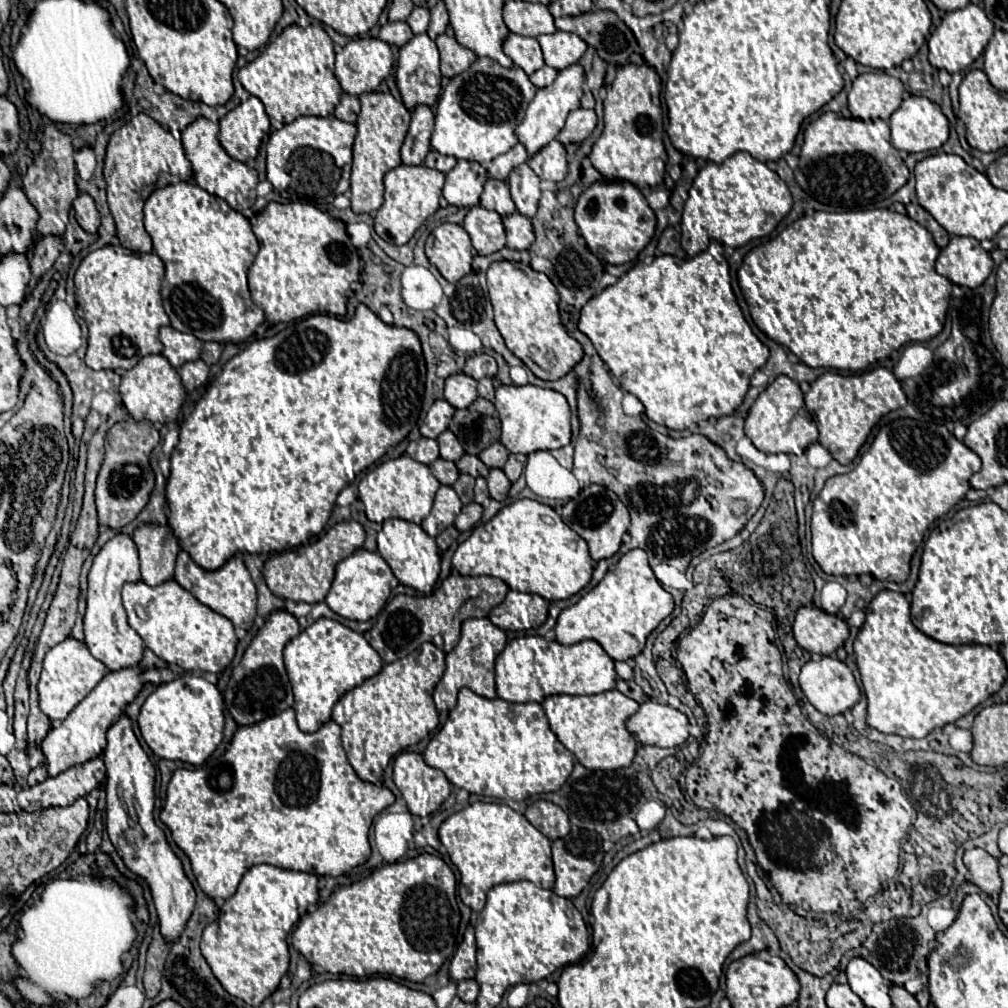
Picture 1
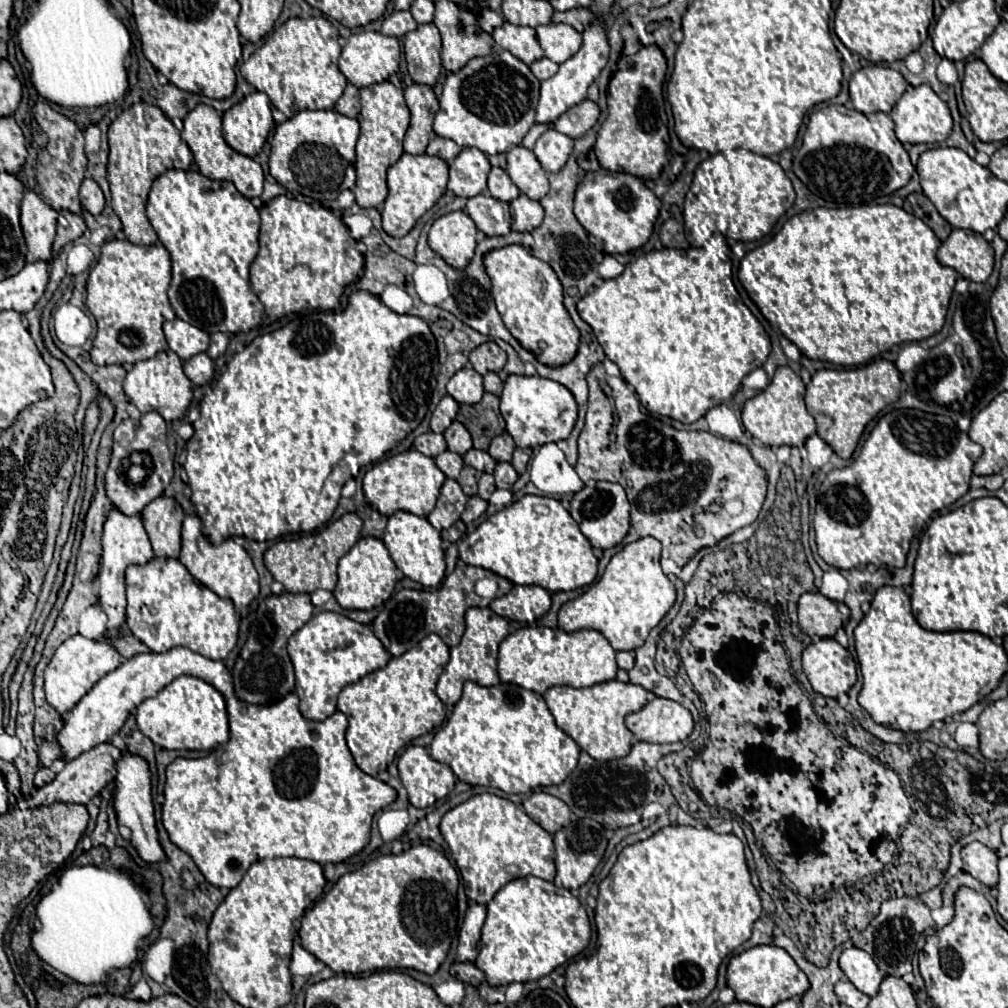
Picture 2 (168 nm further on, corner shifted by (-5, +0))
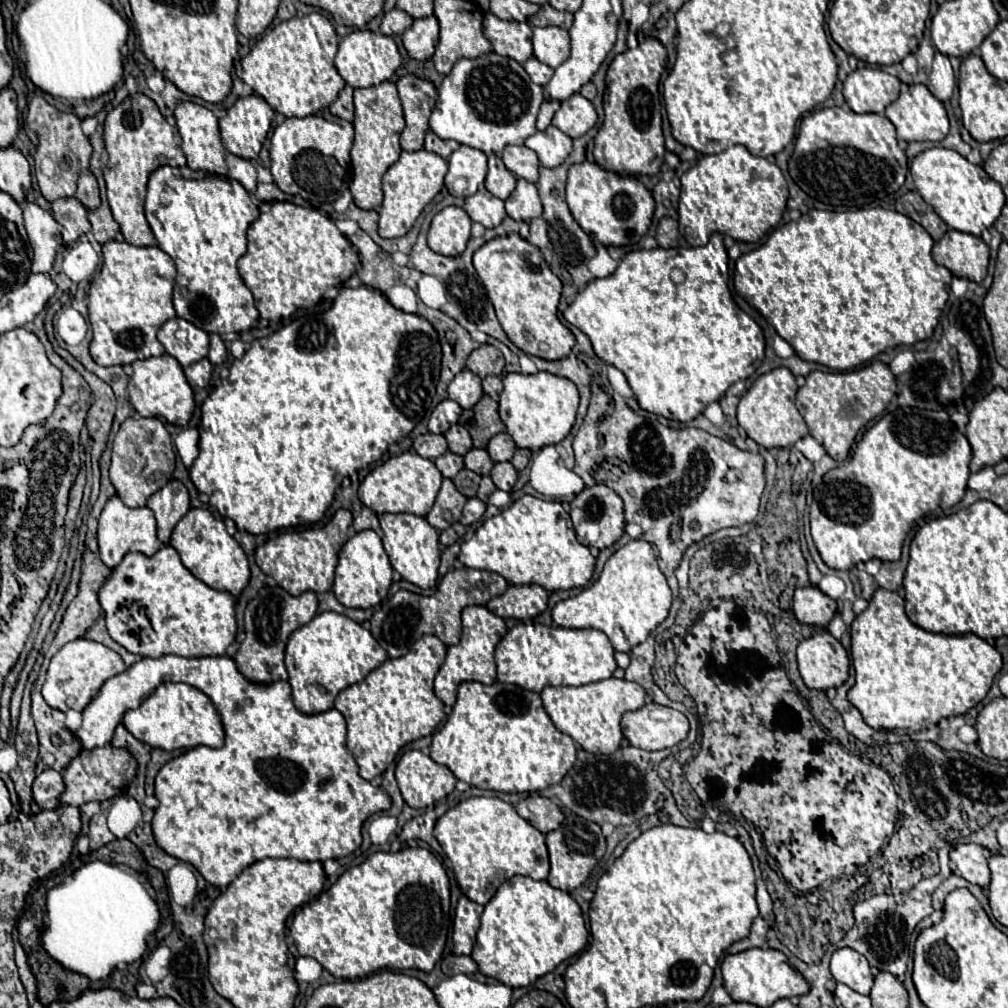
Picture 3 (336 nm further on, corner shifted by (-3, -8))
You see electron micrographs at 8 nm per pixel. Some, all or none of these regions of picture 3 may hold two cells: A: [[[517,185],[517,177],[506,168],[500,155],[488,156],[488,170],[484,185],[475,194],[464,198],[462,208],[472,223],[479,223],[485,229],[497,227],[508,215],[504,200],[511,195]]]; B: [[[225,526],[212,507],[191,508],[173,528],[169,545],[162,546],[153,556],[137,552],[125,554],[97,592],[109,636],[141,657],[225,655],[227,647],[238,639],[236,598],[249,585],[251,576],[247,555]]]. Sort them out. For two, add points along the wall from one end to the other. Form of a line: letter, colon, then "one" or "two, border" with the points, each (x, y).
A: two, border (483, 185), (493, 194), (503, 201)
B: two, border (169, 545), (176, 551), (180, 561), (196, 577), (216, 589), (229, 591), (236, 597)

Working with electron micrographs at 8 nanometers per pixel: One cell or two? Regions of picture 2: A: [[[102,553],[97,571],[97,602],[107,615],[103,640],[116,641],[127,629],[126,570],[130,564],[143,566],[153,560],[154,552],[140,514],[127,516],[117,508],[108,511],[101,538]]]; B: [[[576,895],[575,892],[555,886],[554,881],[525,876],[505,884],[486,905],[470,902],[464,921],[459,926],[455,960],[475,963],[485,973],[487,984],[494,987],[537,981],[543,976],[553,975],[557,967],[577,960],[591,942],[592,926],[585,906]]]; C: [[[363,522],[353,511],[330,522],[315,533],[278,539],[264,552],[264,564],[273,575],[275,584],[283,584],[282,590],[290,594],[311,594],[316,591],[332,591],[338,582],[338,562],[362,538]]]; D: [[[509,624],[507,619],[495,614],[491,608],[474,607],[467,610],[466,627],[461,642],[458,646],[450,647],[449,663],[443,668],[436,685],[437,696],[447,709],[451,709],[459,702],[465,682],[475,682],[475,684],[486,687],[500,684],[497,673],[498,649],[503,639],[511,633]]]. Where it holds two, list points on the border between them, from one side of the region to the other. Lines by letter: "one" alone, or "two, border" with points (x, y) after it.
A: one
B: two, border (486, 905), (486, 913), (480, 930), (479, 949), (475, 962)
C: one
D: one

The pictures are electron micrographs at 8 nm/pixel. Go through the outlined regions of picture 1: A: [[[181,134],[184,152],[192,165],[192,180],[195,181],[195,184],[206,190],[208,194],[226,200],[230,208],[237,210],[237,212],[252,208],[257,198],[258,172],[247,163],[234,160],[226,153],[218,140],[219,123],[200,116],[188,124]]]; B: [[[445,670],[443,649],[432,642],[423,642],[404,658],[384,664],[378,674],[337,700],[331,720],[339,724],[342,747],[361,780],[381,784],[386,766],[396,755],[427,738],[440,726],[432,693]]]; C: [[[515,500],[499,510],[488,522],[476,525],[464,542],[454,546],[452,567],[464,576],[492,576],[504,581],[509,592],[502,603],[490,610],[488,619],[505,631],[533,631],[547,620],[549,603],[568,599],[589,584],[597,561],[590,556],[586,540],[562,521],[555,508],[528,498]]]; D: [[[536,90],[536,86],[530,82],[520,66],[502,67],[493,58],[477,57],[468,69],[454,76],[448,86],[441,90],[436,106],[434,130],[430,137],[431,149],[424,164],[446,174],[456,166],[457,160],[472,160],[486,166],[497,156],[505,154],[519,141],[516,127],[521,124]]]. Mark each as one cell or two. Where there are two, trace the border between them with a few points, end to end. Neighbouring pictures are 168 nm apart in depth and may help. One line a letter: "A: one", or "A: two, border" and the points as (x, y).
A: one
B: one
C: two, border (509, 589), (537, 593), (548, 603)
D: two, border (431, 149), (453, 155), (457, 159)

